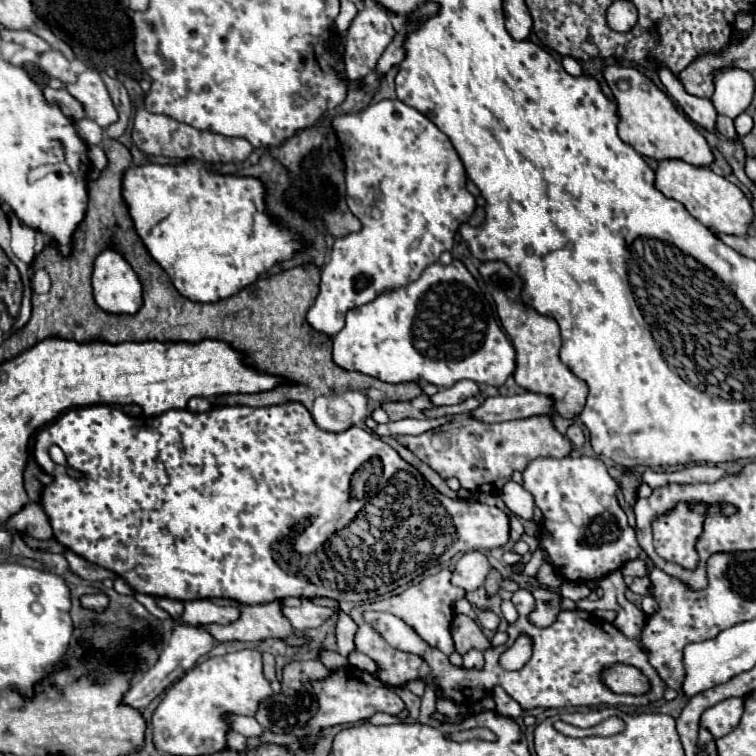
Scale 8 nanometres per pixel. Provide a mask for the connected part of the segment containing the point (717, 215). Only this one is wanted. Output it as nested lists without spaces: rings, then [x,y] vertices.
[[[663,160],[657,168],[657,188],[677,202],[681,202],[693,218],[697,218],[703,226],[707,226],[715,234],[733,234],[733,236],[747,236],[749,224],[753,222],[755,214],[751,208],[749,198],[741,192],[739,186],[729,182],[727,178],[715,174],[709,168],[697,168],[681,160]]]

